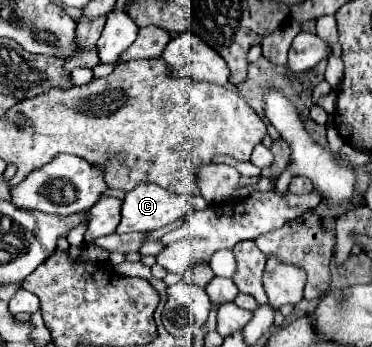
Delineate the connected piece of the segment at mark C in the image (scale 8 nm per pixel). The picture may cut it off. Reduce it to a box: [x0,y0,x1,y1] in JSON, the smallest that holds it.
[116,182,192,232]

